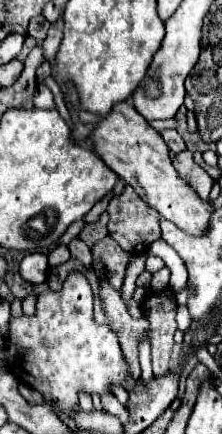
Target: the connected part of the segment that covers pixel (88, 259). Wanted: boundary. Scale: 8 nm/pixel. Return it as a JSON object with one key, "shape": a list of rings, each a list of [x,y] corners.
{"shape":[[[74,238],[74,240],[70,240],[70,244],[68,244],[68,250],[70,250],[70,254],[72,254],[72,258],[76,258],[76,260],[80,260],[86,268],[90,268],[92,266],[92,252],[90,252],[90,248],[80,240],[80,238]]]}

